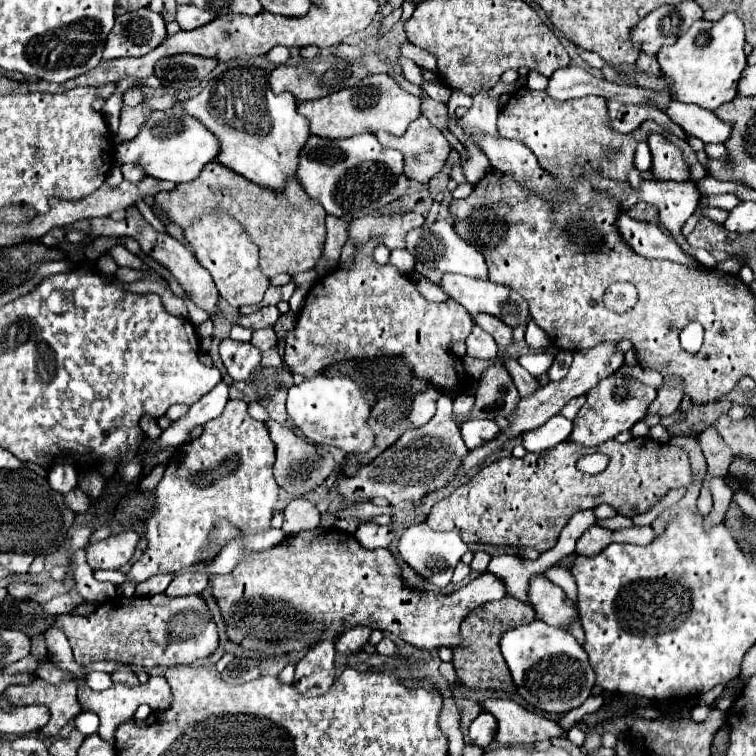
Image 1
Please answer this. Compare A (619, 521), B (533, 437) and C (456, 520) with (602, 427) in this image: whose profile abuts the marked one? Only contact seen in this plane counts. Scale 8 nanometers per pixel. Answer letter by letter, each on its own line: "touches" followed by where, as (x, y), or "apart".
A: apart
B: touches (572, 429)
C: touches (590, 446)

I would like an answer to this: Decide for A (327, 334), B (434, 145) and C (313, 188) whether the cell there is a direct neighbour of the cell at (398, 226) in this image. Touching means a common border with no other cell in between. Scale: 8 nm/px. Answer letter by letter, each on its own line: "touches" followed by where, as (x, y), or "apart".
A: touches (368, 239)
B: apart
C: touches (364, 216)

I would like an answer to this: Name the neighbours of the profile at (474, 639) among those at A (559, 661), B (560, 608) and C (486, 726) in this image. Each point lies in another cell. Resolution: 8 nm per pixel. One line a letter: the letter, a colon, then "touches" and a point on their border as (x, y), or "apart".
A: touches (504, 657)
B: touches (532, 608)
C: apart

